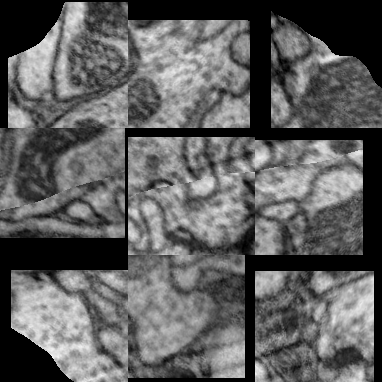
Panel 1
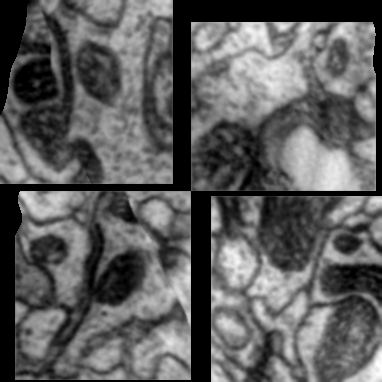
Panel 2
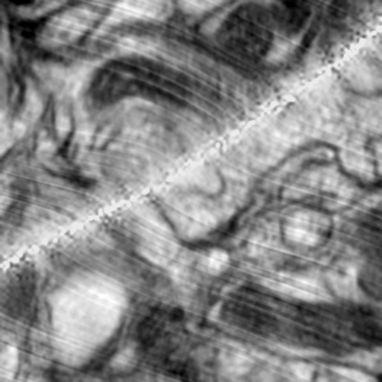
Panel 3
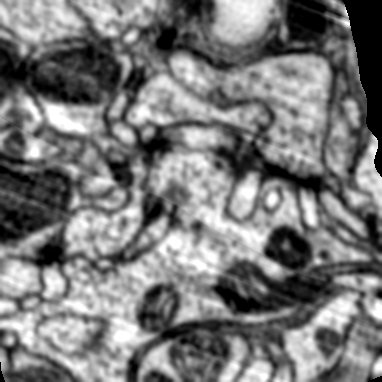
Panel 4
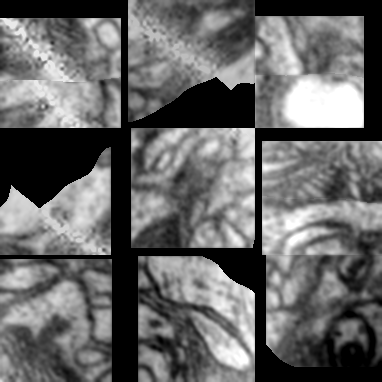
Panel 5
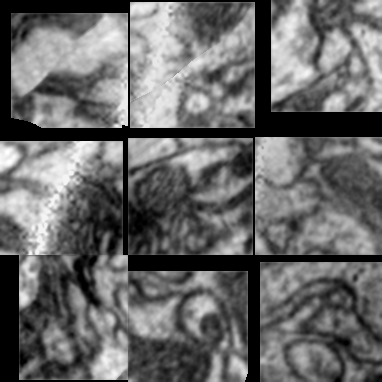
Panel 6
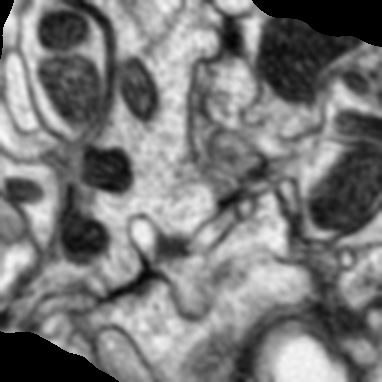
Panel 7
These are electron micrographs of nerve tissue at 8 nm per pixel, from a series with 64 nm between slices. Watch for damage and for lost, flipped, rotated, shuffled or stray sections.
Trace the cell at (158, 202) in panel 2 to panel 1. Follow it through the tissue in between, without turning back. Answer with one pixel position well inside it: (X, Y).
(151, 209)

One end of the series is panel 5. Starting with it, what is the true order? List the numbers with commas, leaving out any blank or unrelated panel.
5, 6, 3, 1, 4, 7, 2

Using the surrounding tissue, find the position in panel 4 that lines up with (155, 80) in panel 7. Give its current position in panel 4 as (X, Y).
(141, 295)

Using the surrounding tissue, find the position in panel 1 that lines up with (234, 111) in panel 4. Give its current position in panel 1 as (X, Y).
(199, 274)

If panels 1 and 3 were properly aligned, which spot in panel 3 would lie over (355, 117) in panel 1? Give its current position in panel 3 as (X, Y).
(377, 258)

